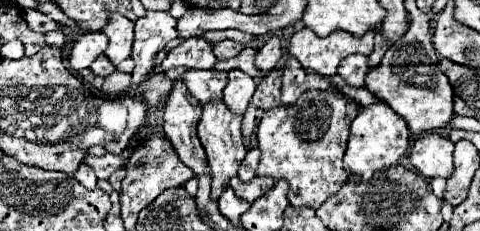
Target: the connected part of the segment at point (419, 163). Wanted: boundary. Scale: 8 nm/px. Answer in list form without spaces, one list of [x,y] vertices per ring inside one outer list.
[[[421,133],[409,149],[409,163],[427,179],[453,173],[453,143],[437,133]]]

